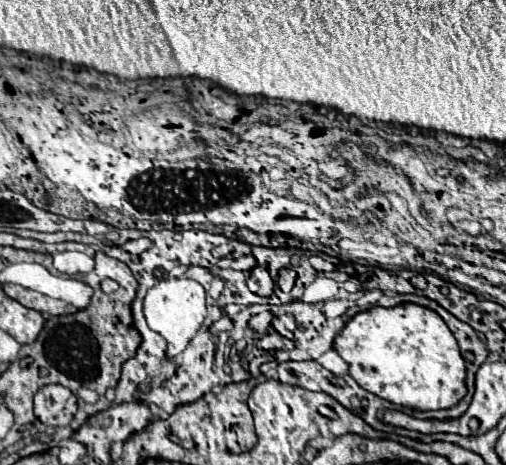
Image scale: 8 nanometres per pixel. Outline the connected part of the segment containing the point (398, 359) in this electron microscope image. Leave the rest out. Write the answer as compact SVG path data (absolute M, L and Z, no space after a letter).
M397 305L391 309L373 307L369 311L357 313L345 329L335 337L335 351L351 365L349 375L369 393L395 401L395 405L403 405L415 411L433 411L433 409L449 409L455 407L465 395L465 359L461 357L459 345L445 325L445 321L419 305Z

